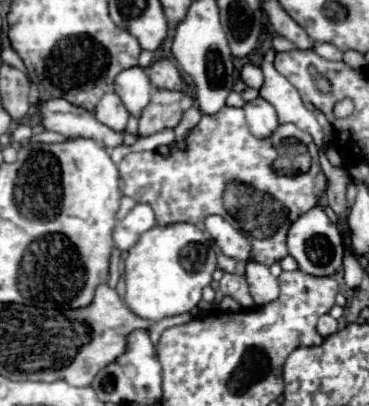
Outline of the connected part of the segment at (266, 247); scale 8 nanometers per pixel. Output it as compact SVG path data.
M224 106L216 114L204 114L198 126L184 138L184 148L178 144L170 144L170 154L164 156L158 150L150 152L132 152L124 156L120 162L120 178L122 178L122 194L136 200L146 202L156 212L158 224L174 224L174 222L188 222L204 230L204 220L212 214L224 216L222 208L222 194L224 186L232 180L250 184L256 190L262 190L274 196L286 208L286 222L268 238L252 238L252 260L264 266L272 266L280 262L286 252L286 232L292 220L302 216L306 210L314 208L326 190L326 176L322 174L320 166L314 166L310 174L296 174L296 176L282 176L272 168L278 157L276 146L279 138L272 135L268 138L256 138L248 122L244 118L242 108L228 108Z

